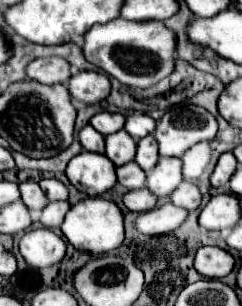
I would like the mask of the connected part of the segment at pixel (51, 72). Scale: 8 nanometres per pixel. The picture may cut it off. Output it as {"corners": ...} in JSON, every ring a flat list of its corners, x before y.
{"corners":[[44,57,44,59,36,59,28,65,26,69,30,79,36,79,40,83,46,85,54,85,54,83,66,83,72,77,70,71,70,63,62,57]]}

